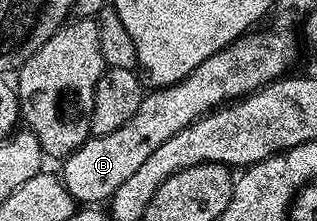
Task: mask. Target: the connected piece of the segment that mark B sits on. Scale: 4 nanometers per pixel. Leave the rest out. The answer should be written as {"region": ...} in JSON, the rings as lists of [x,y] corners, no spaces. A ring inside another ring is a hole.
{"region":[[[270,30],[267,34],[247,32],[220,52],[208,56],[200,68],[188,72],[184,80],[171,86],[154,88],[143,97],[136,116],[128,124],[120,124],[116,132],[108,132],[87,138],[86,143],[66,155],[61,163],[60,177],[64,188],[78,204],[102,204],[129,180],[144,160],[164,144],[164,140],[176,136],[180,128],[188,128],[197,118],[253,94],[272,82],[278,81],[298,58],[298,46],[286,30]]]}

